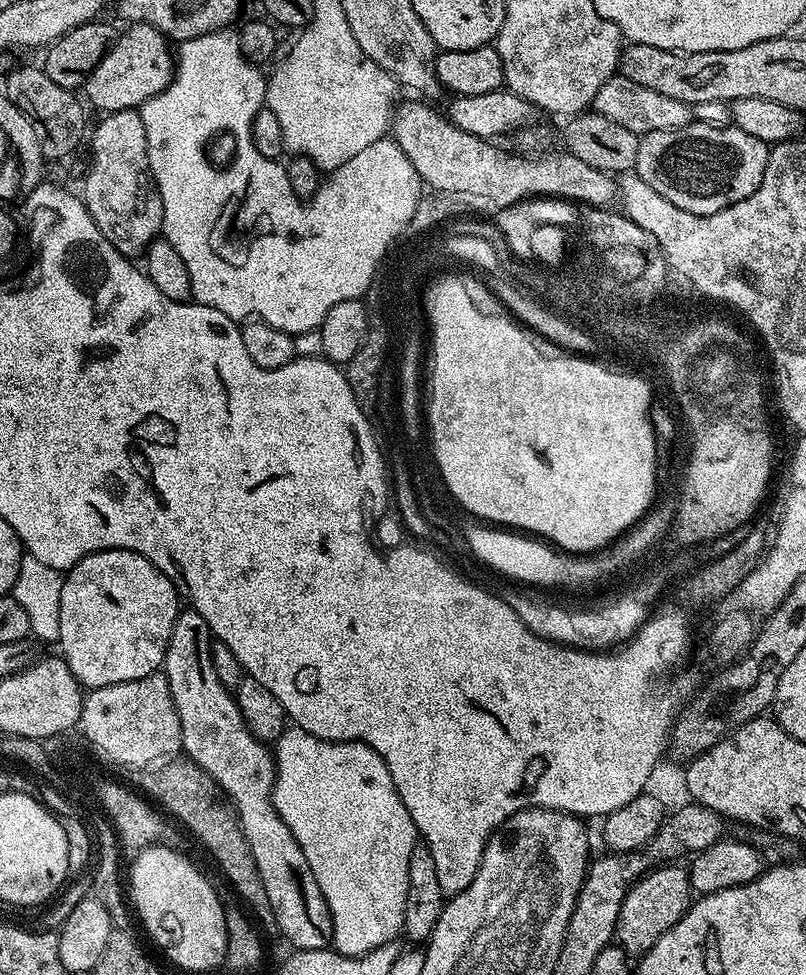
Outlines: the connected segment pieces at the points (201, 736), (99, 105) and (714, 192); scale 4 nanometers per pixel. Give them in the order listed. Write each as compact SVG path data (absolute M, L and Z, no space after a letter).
M191 610L181 611L174 622L174 630L170 634L162 671L164 677L170 682L170 698L174 702L174 710L178 710L183 755L197 764L230 801L236 818L240 821L240 828L244 831L246 842L250 846L250 854L254 854L254 862L262 878L262 886L266 886L266 898L272 907L271 919L276 920L281 934L293 944L291 947L296 950L328 948L332 944L332 919L330 910L326 906L326 898L322 898L322 890L318 890L314 870L310 870L310 862L306 862L306 854L302 854L294 834L290 834L290 826L282 822L282 818L272 805L272 783L276 780L273 753L269 749L267 752L264 749L267 747L248 732L235 695L229 688L222 686L222 682L218 682L218 674L214 674L212 661L213 643L214 637L208 631L206 618L202 618L202 614Z
M133 24L125 29L82 85L86 100L88 95L87 103L92 103L100 114L139 109L147 100L166 90L174 79L174 52L168 49L170 44L166 37L149 24Z
M693 122L674 130L643 133L638 146L635 175L640 176L650 190L662 194L666 202L674 202L674 206L699 216L718 214L718 210L734 206L734 202L742 202L742 198L750 198L766 174L770 148L763 140L754 138L754 134L746 134L735 126L727 127L715 128L712 124Z

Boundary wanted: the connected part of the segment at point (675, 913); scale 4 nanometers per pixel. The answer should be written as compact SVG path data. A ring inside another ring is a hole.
M680 866L653 867L647 874L640 876L624 895L616 923L615 939L629 957L639 958L649 952L654 942L658 942L658 938L673 928L692 907L694 893L687 867L676 867Z

